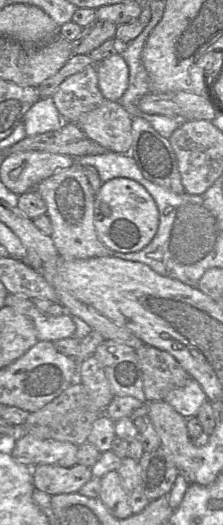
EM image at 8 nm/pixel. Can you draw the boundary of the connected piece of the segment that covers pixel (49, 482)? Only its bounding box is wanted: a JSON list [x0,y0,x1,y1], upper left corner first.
[32,463,93,496]

